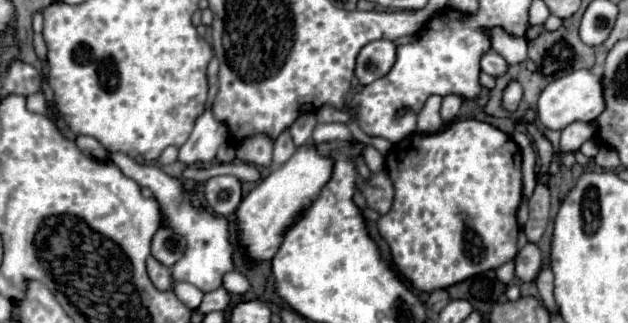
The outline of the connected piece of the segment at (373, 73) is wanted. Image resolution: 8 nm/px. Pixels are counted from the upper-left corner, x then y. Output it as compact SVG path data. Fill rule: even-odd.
M380 39L368 43L356 61L356 77L362 85L374 83L378 77L384 77L396 61L396 45L392 41Z

